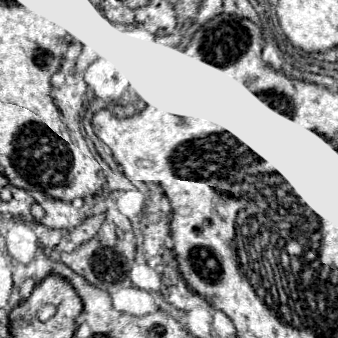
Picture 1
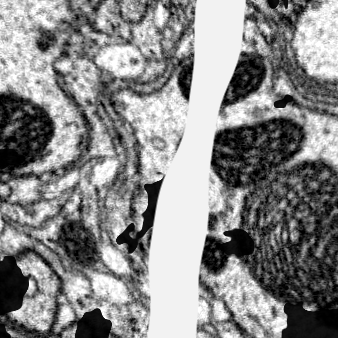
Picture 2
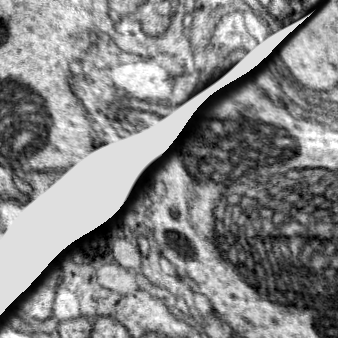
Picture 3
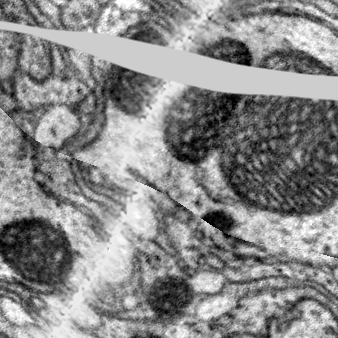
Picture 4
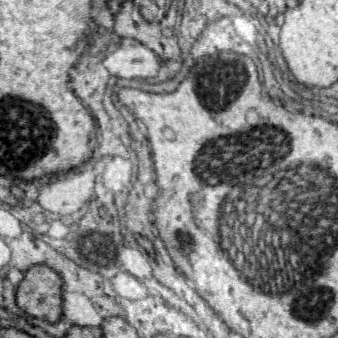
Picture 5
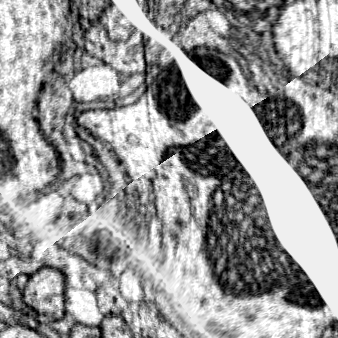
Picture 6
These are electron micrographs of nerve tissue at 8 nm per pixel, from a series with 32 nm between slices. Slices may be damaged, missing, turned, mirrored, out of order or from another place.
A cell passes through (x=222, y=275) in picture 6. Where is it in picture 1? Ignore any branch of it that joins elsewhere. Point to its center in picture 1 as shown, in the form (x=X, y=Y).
(x=210, y=165)

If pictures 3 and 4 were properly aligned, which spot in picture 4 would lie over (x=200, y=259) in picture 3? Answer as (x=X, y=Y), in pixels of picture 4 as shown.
(x=244, y=221)

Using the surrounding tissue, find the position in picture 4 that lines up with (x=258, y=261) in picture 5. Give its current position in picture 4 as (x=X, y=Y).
(x=287, y=191)

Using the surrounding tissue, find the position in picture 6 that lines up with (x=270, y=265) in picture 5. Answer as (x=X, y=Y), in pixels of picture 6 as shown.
(x=259, y=267)

